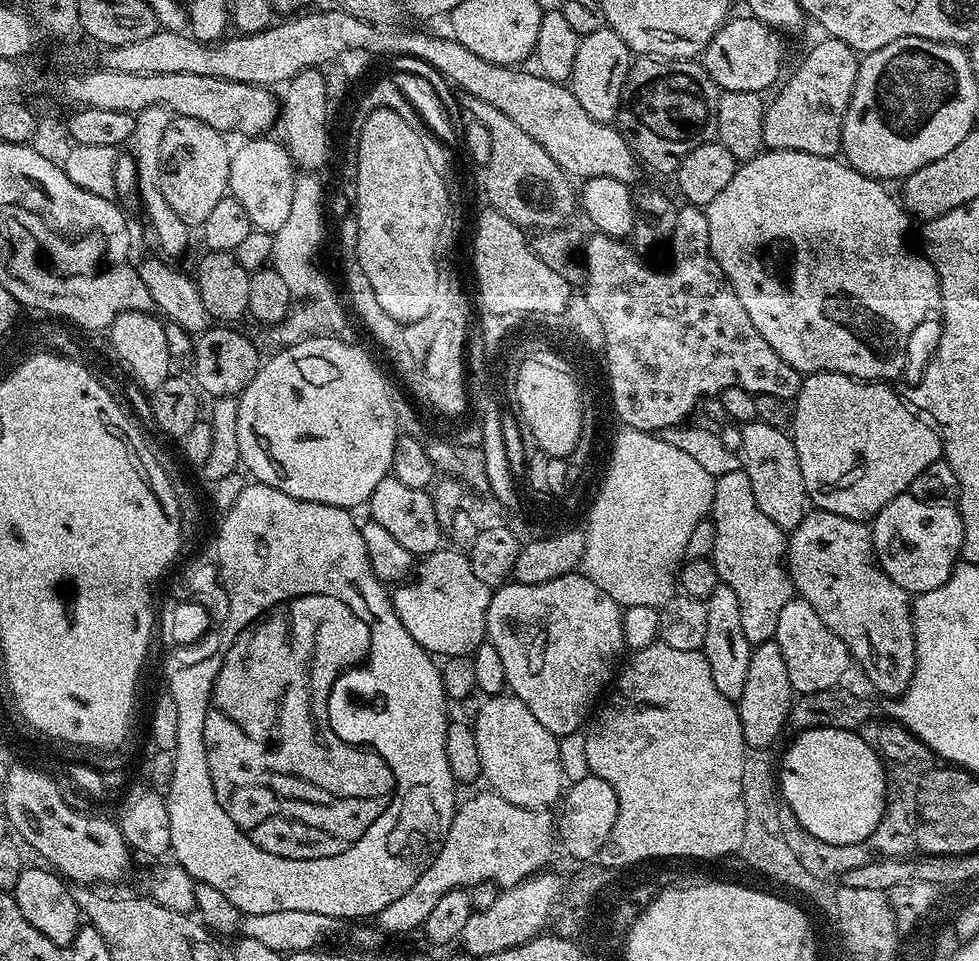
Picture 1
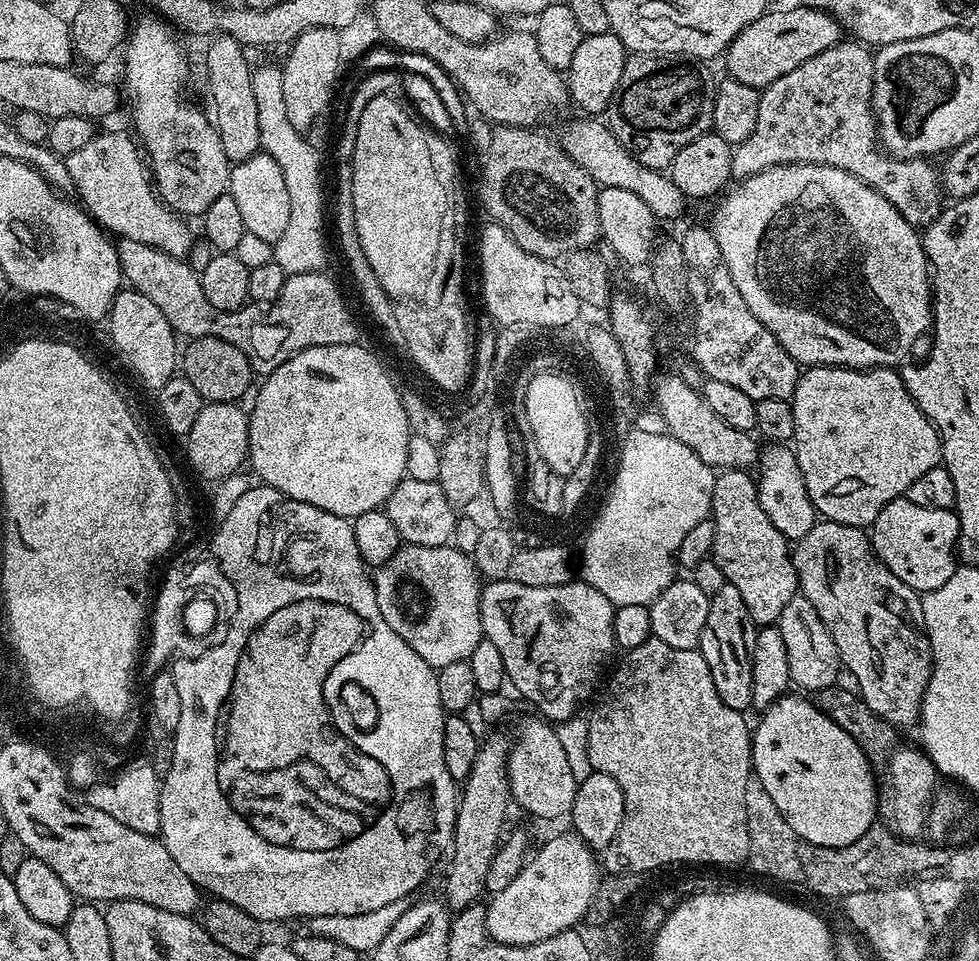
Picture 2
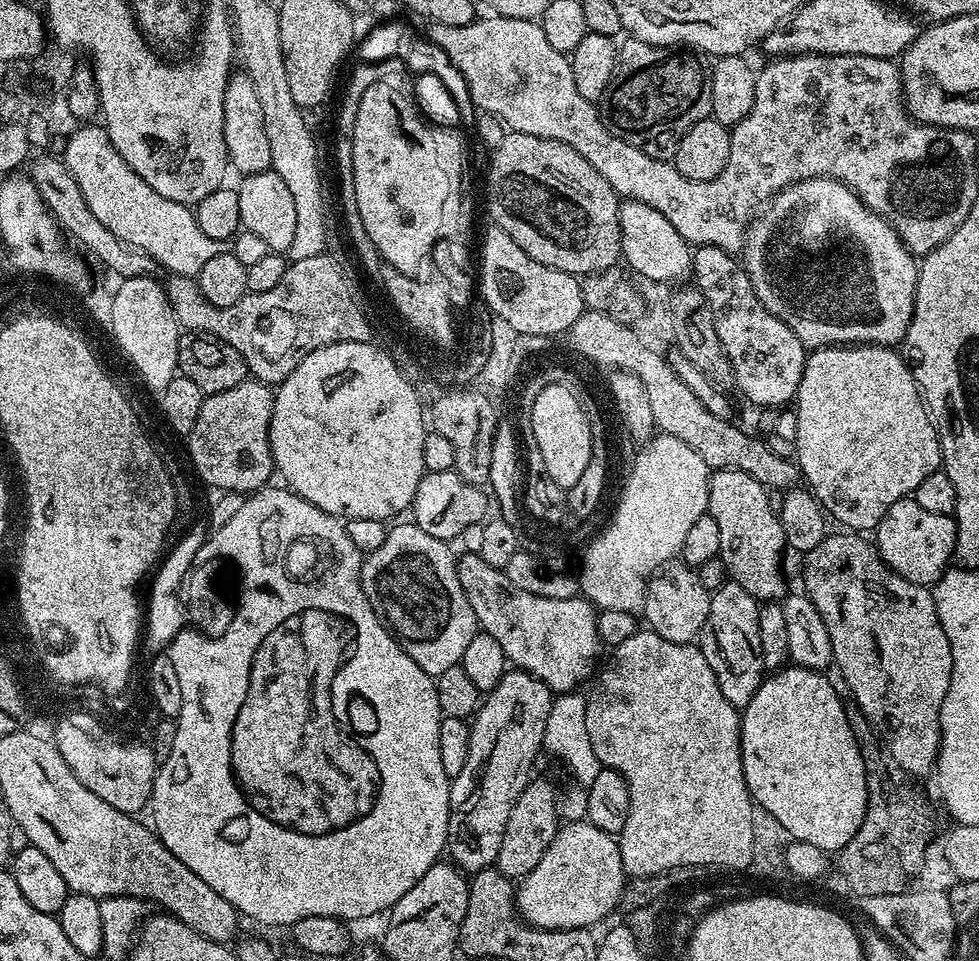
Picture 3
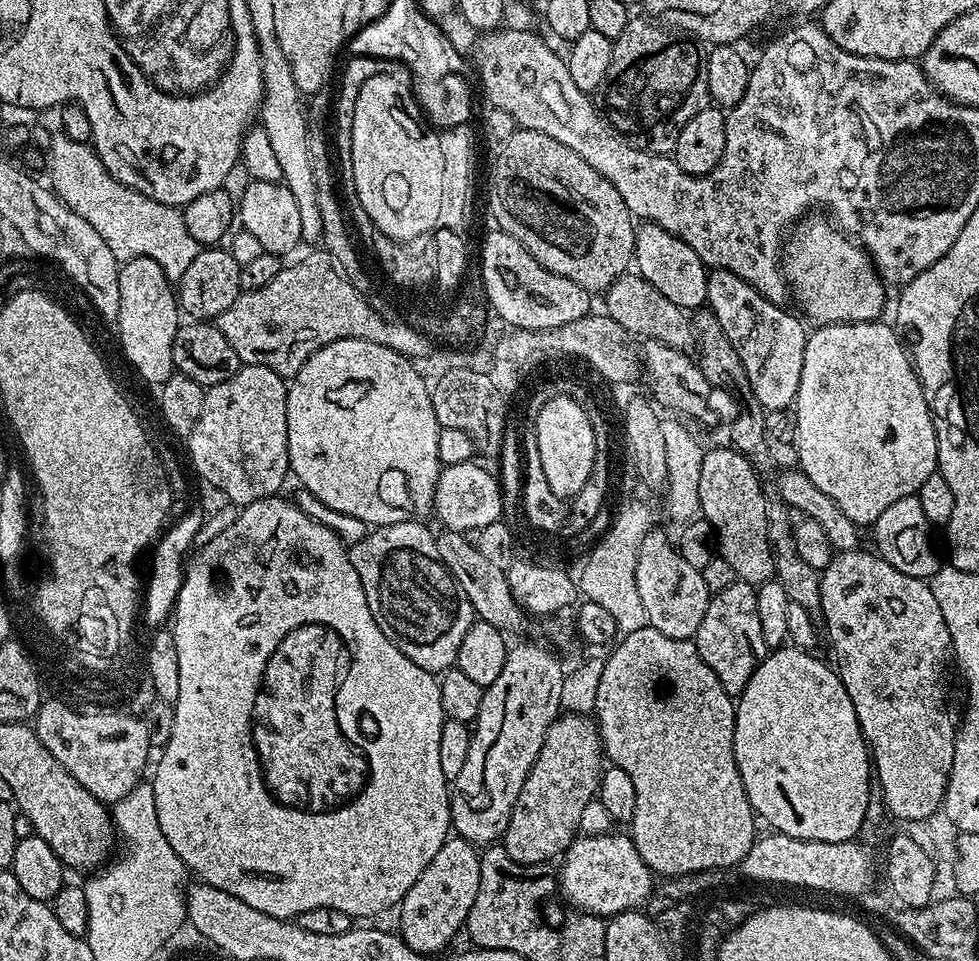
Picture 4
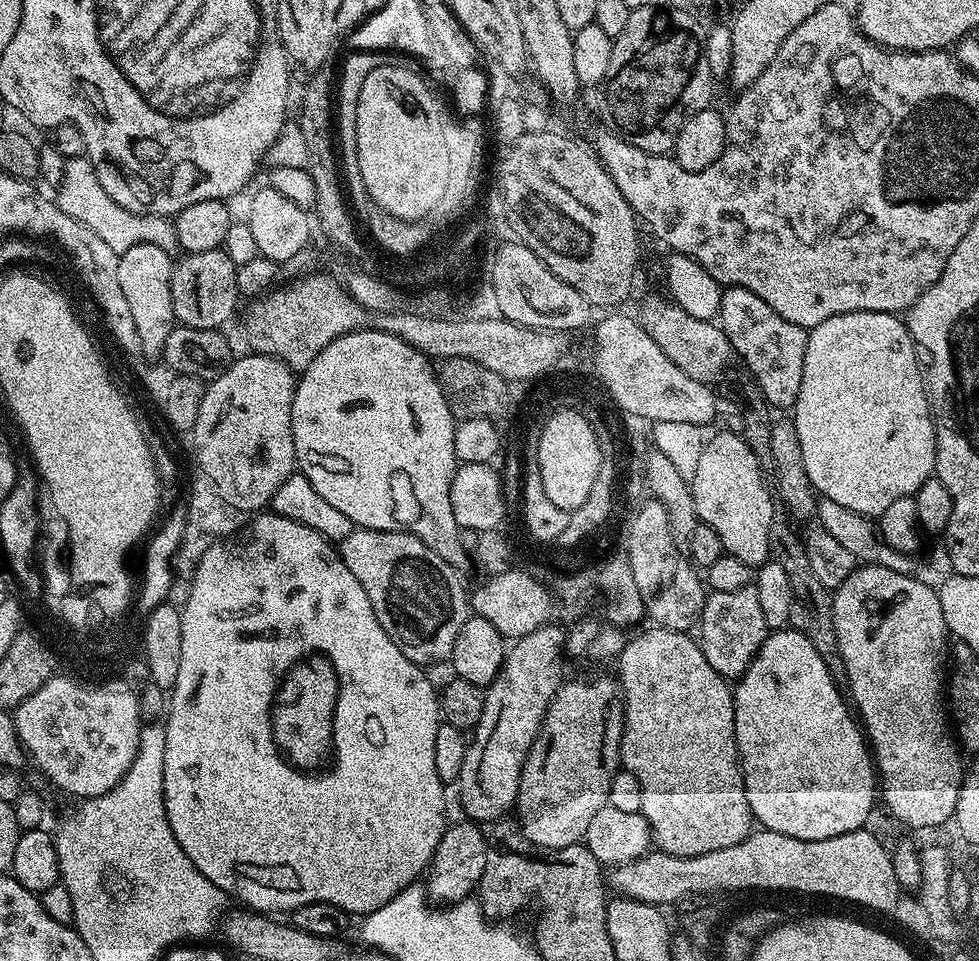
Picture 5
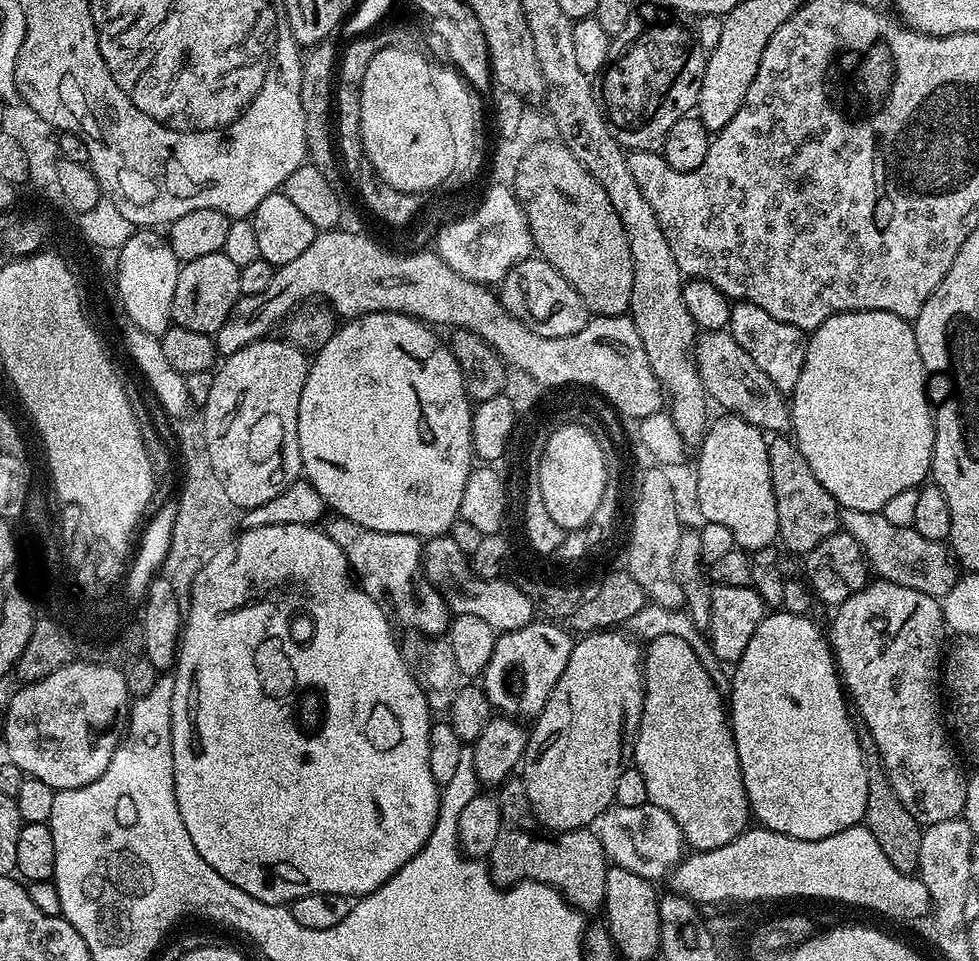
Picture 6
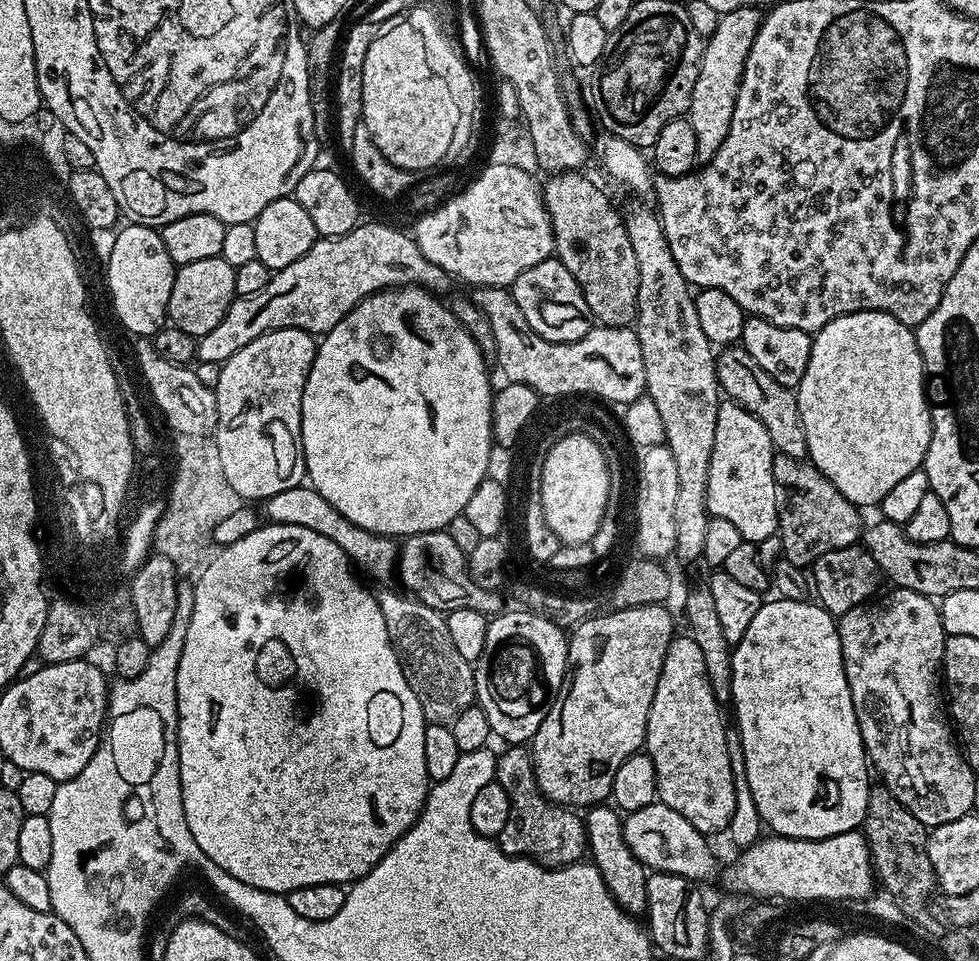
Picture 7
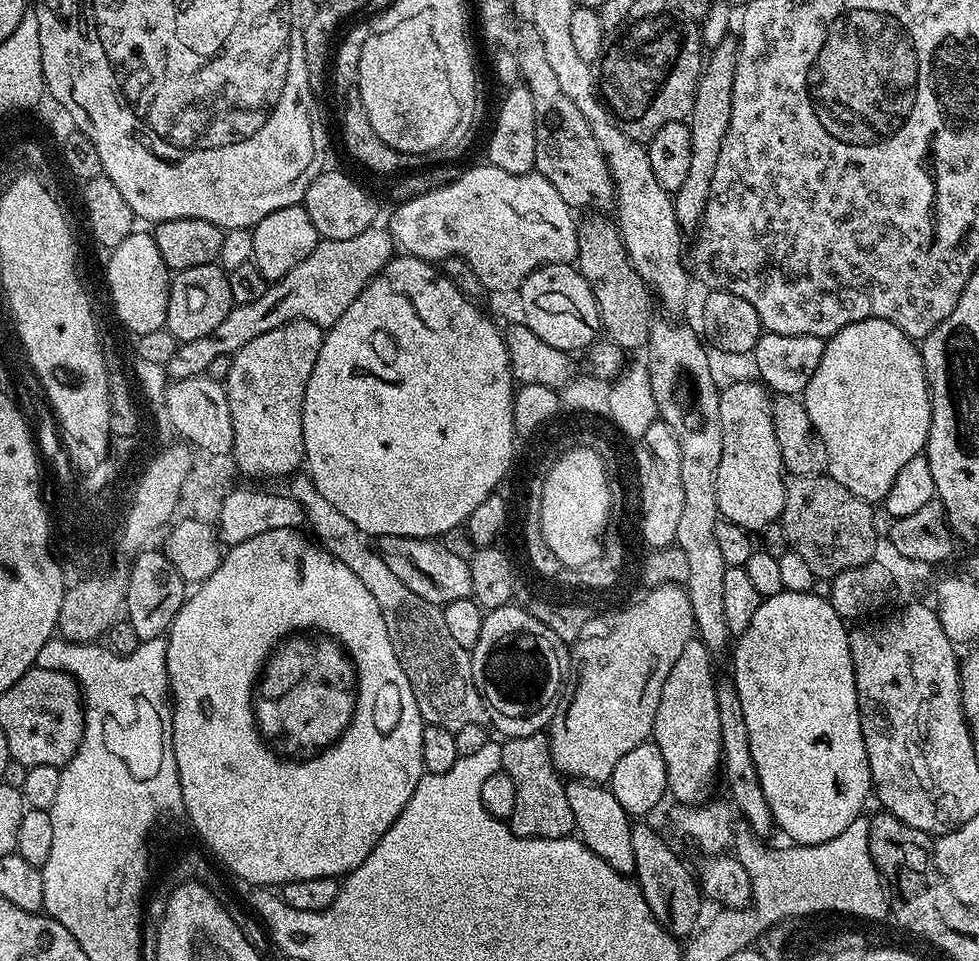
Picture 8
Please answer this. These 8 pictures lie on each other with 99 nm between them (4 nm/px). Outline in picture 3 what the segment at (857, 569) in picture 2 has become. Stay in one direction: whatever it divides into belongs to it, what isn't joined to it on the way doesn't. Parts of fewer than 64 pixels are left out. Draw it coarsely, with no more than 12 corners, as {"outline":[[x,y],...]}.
{"outline":[[826,535],[803,591],[901,773],[935,769],[952,655],[925,585]]}

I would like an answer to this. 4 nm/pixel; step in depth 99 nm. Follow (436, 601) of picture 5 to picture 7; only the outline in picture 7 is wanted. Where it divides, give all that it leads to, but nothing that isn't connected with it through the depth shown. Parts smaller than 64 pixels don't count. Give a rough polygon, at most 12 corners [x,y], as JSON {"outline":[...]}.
{"outline":[[311,486],[263,501],[274,524],[338,542],[361,573],[386,579],[395,539],[352,524]]}

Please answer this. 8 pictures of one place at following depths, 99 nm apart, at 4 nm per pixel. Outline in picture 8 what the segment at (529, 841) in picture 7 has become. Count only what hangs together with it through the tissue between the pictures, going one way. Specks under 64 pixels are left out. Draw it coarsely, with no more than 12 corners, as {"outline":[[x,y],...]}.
{"outline":[[544,732],[510,736],[500,767],[516,783],[512,833],[576,832]]}

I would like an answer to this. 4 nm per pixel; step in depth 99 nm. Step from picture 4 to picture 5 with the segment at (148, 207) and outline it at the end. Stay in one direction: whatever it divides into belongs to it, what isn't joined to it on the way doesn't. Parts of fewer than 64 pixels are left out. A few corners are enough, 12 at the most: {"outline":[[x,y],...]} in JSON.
{"outline":[[87,156],[65,160],[60,208],[118,253],[177,251],[175,223],[118,206]]}

